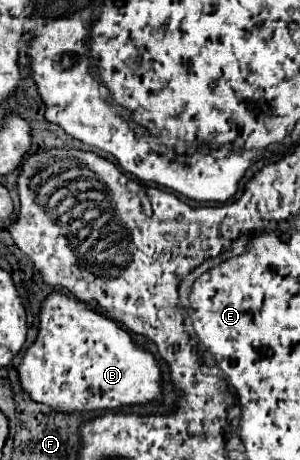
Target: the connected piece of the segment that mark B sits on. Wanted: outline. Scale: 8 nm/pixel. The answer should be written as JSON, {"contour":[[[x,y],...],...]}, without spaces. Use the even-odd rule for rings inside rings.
{"contour":[[[52,293],[42,303],[40,315],[40,337],[28,347],[20,367],[20,383],[28,391],[28,395],[46,403],[52,409],[62,411],[96,411],[96,409],[118,409],[122,405],[140,405],[162,399],[160,393],[160,367],[152,353],[136,345],[128,331],[118,327],[112,319],[94,313],[86,303],[80,303],[68,295]]]}

